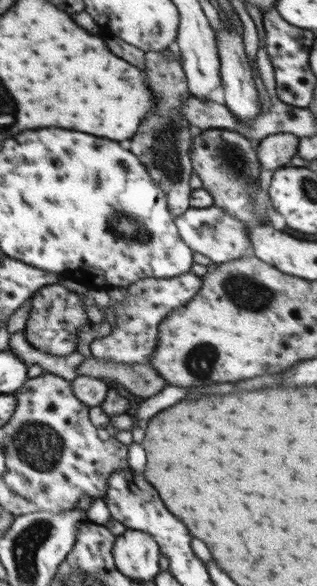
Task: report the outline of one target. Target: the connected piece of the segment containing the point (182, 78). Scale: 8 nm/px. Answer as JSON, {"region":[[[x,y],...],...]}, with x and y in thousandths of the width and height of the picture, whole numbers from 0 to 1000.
{"region":[[[555,75],[524,82],[549,89],[549,99],[530,101],[517,85],[461,87],[454,125],[473,152],[492,169],[492,188],[442,208],[429,232],[410,239],[410,259],[467,287],[467,297],[492,314],[514,321],[527,338],[536,365],[552,370],[587,362],[599,352],[599,333],[609,323],[593,309],[612,295],[599,270],[599,254],[609,234],[634,227],[634,220],[609,217],[603,208],[571,193],[580,171],[603,164],[587,147],[587,130],[577,118],[577,102]]]}

